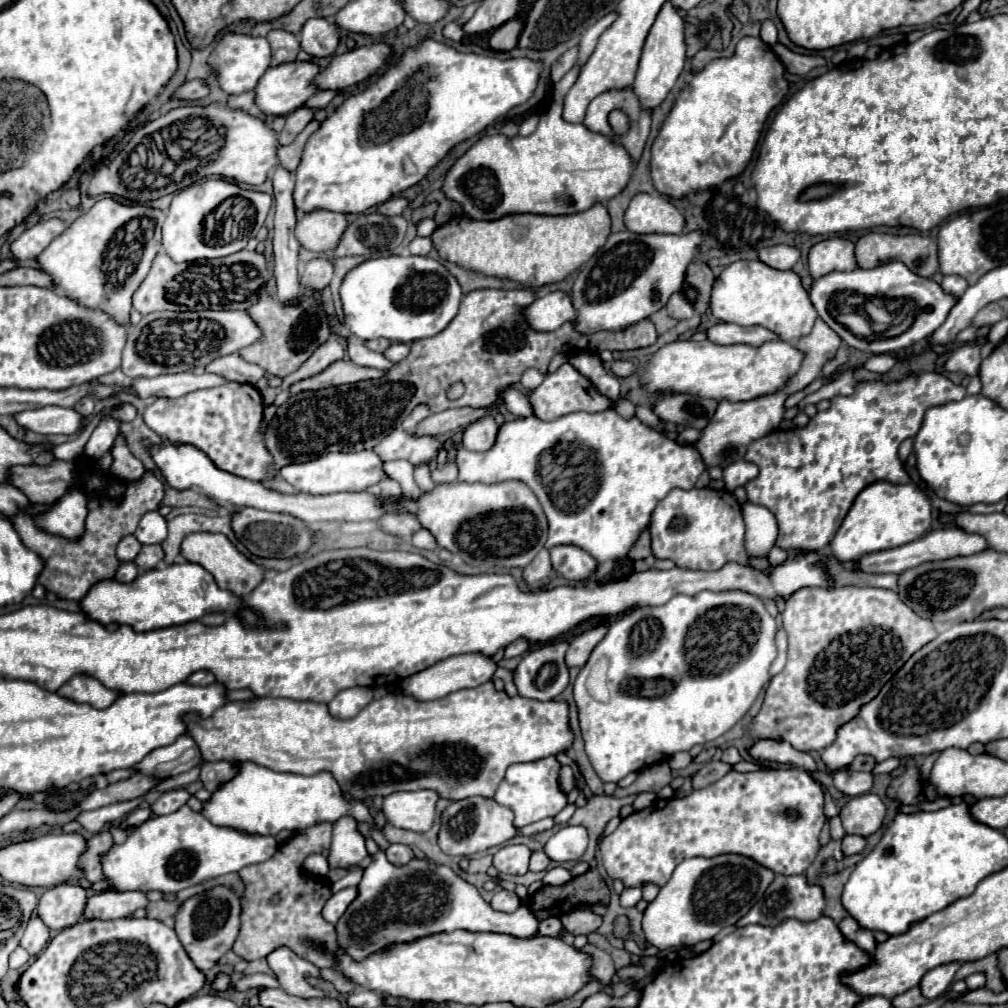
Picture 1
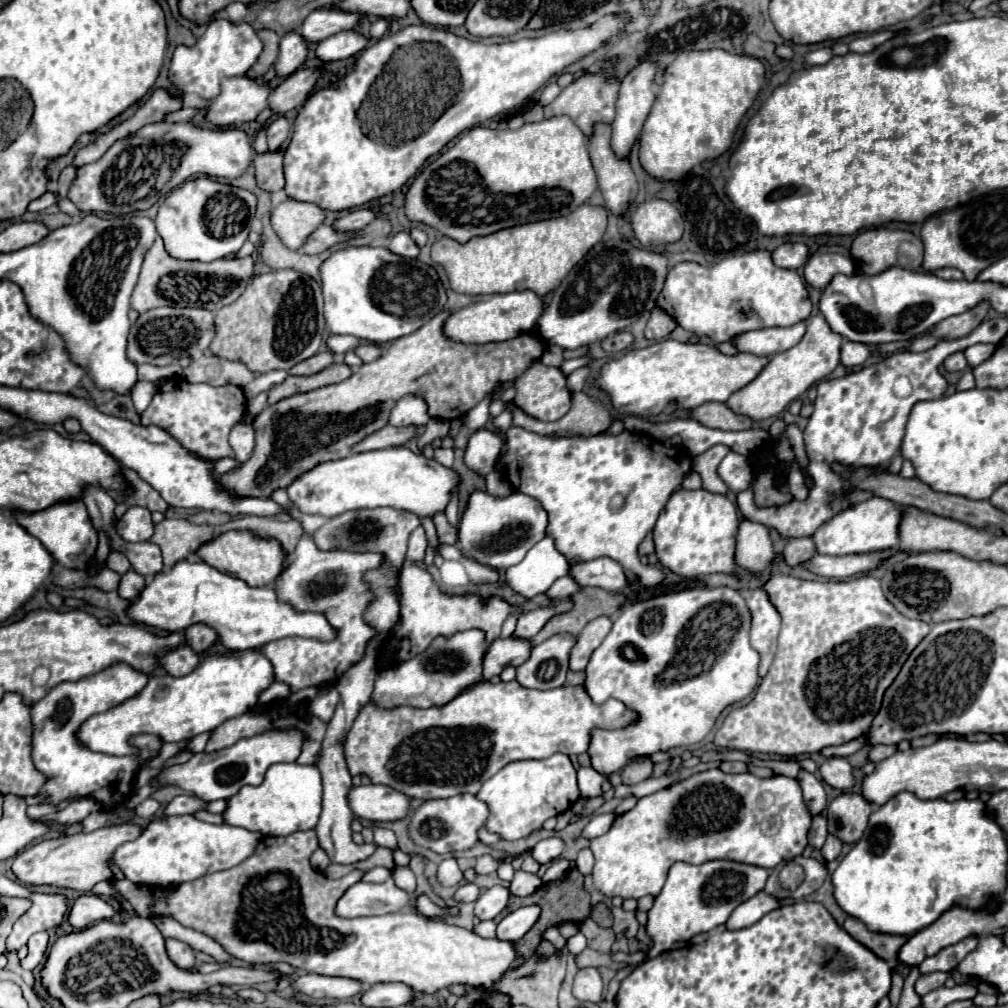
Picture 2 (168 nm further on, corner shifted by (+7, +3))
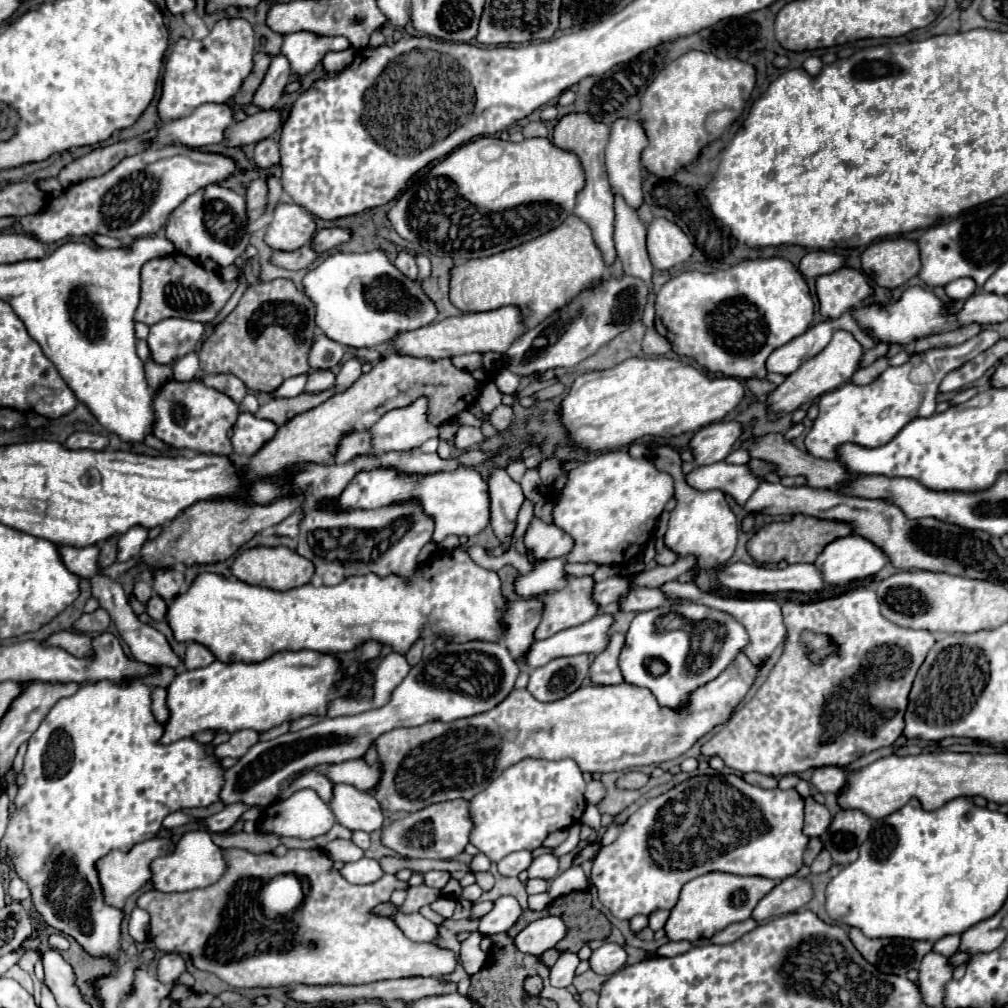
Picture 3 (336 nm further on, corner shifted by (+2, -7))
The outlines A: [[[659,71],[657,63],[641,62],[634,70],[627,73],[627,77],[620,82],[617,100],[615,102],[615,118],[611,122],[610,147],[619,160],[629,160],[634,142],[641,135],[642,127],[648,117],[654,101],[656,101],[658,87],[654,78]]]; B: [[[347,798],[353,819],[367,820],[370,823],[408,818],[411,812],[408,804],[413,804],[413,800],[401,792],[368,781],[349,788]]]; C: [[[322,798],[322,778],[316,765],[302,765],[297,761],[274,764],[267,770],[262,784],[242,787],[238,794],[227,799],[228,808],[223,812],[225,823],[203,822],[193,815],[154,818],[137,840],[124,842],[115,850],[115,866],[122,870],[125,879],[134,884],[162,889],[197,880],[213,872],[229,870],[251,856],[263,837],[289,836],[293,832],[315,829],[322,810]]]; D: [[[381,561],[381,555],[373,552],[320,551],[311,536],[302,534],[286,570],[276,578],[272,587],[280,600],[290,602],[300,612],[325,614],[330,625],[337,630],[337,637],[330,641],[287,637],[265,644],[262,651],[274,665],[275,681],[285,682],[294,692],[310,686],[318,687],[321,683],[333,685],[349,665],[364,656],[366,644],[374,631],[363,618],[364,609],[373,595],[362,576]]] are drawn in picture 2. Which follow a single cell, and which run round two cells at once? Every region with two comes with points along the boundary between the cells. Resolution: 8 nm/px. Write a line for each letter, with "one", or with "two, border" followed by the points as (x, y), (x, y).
A: one
B: one
C: two, border (225, 823), (257, 831), (263, 836)
D: one

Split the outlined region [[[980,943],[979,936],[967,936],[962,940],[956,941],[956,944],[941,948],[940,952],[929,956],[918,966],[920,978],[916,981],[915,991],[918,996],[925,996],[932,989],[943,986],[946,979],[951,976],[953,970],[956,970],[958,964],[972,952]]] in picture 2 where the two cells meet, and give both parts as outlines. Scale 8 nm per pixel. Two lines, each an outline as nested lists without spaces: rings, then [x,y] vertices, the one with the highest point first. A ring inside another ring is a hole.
[[[979,936],[964,937],[962,940],[956,941],[956,944],[941,948],[940,952],[937,952],[934,956],[925,958],[917,968],[919,968],[921,975],[932,972],[952,973],[979,943]]]
[[[932,972],[930,974],[922,974],[920,978],[916,981],[915,991],[918,996],[925,996],[932,989],[938,988],[938,986],[943,986],[946,979],[951,976],[951,973],[944,972]]]

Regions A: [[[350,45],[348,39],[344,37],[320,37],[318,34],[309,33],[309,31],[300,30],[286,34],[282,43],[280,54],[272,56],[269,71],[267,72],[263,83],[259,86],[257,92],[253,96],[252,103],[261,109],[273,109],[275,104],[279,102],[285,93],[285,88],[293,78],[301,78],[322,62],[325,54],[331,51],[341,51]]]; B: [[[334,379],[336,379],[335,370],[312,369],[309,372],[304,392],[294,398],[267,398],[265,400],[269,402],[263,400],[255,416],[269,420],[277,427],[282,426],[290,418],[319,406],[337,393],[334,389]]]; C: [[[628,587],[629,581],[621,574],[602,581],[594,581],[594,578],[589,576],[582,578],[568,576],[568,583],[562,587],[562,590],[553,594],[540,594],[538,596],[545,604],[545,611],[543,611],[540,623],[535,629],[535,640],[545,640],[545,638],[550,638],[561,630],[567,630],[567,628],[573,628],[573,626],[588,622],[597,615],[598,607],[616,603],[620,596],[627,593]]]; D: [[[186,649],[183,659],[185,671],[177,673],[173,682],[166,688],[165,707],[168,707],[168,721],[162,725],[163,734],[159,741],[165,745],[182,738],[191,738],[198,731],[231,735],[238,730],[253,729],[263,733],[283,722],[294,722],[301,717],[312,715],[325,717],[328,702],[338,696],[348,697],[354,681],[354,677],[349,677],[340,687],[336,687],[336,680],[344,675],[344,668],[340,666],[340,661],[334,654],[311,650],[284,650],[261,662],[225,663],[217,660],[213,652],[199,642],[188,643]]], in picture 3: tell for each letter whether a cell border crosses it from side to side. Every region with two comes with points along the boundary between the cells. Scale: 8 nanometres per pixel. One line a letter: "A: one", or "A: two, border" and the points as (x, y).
A: two, border (280, 53), (288, 61), (295, 76)
B: two, border (333, 387), (327, 387), (317, 392), (304, 392)
C: two, border (594, 581), (590, 598), (597, 607)
D: two, border (215, 658), (211, 663), (202, 667), (185, 669)

